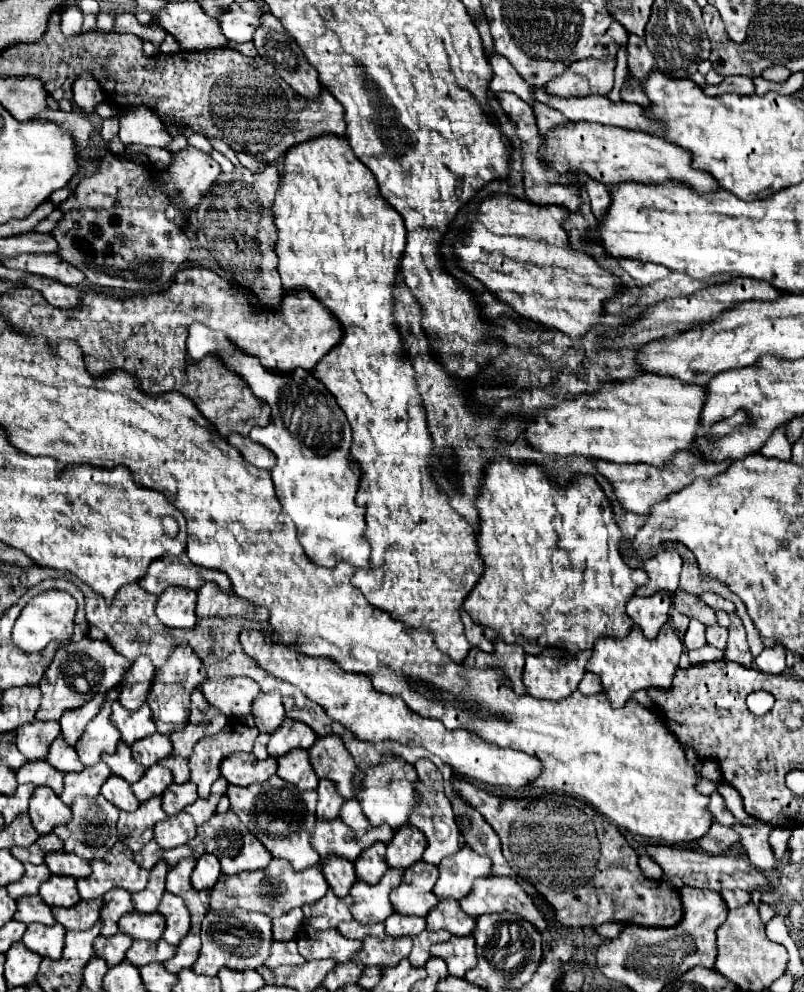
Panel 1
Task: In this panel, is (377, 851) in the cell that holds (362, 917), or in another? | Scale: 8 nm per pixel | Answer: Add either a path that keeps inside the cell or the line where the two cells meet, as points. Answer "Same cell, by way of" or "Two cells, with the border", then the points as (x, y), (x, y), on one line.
Two cells, with the border (358, 880), (374, 885), (390, 868)

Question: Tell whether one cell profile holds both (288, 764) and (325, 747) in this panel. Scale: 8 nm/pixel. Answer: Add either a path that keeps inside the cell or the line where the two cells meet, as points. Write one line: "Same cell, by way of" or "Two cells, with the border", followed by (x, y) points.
Two cells, with the border (308, 750), (311, 765), (313, 765), (313, 769), (316, 771), (317, 777), (320, 777), (320, 779)

